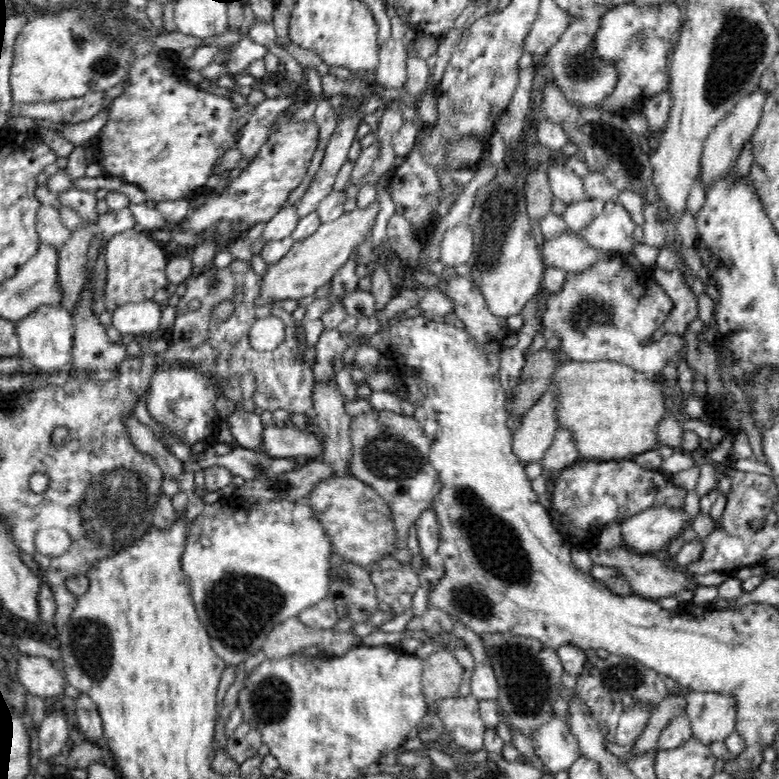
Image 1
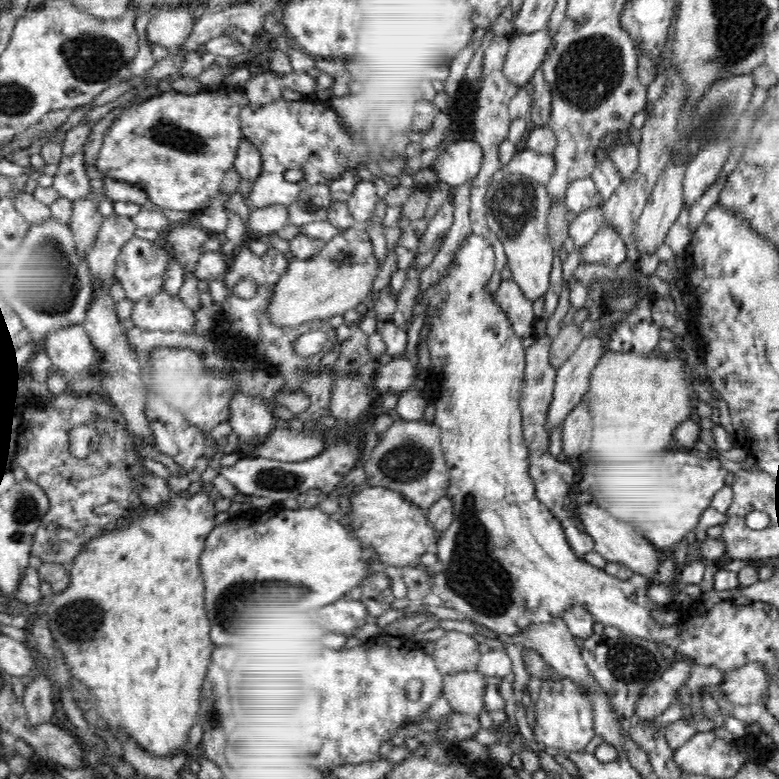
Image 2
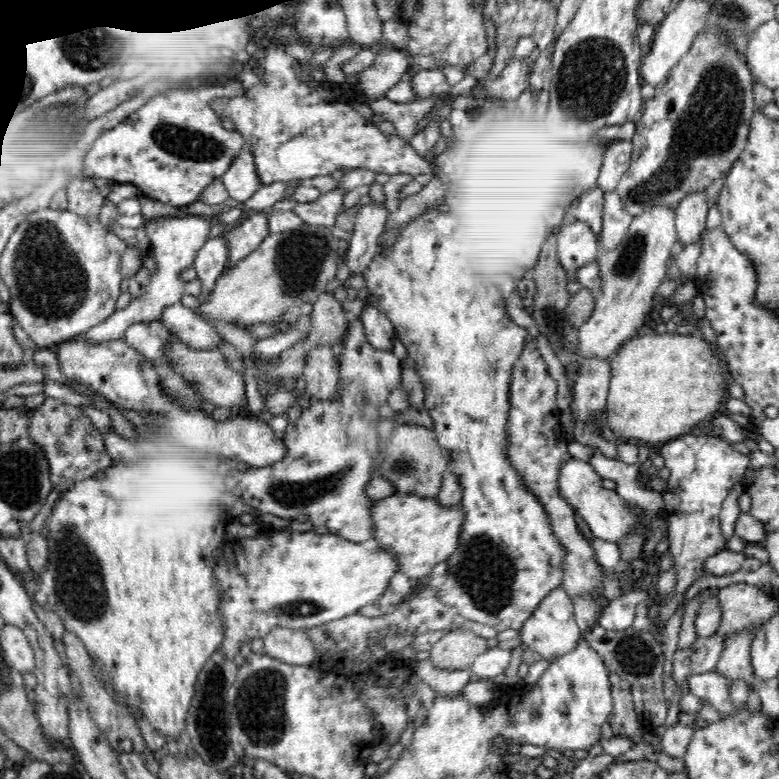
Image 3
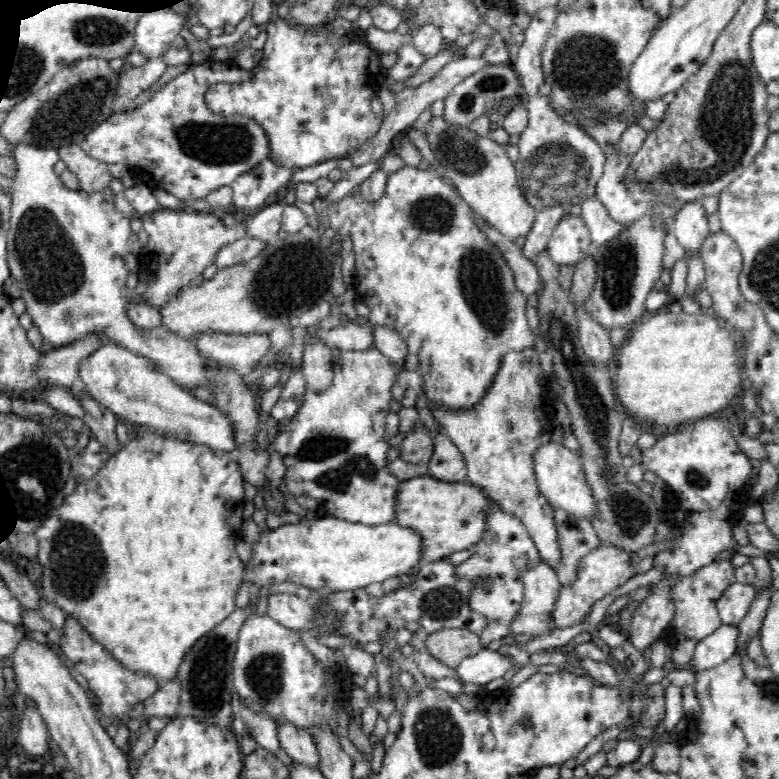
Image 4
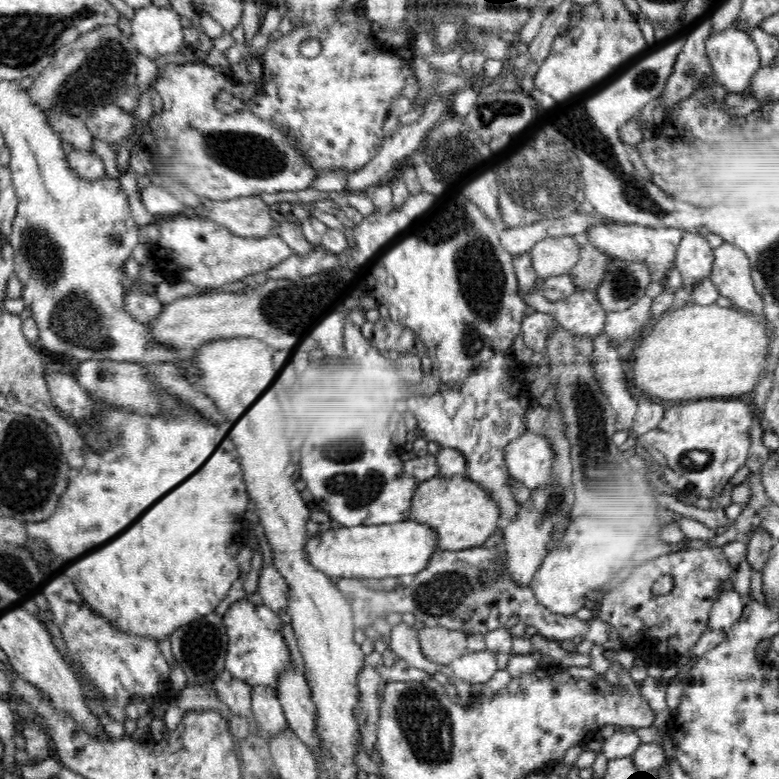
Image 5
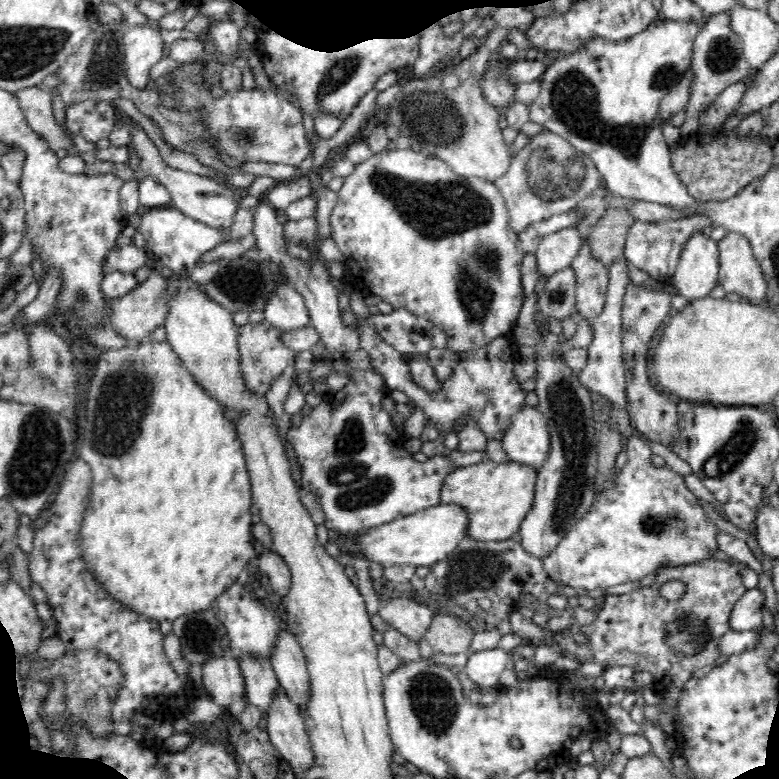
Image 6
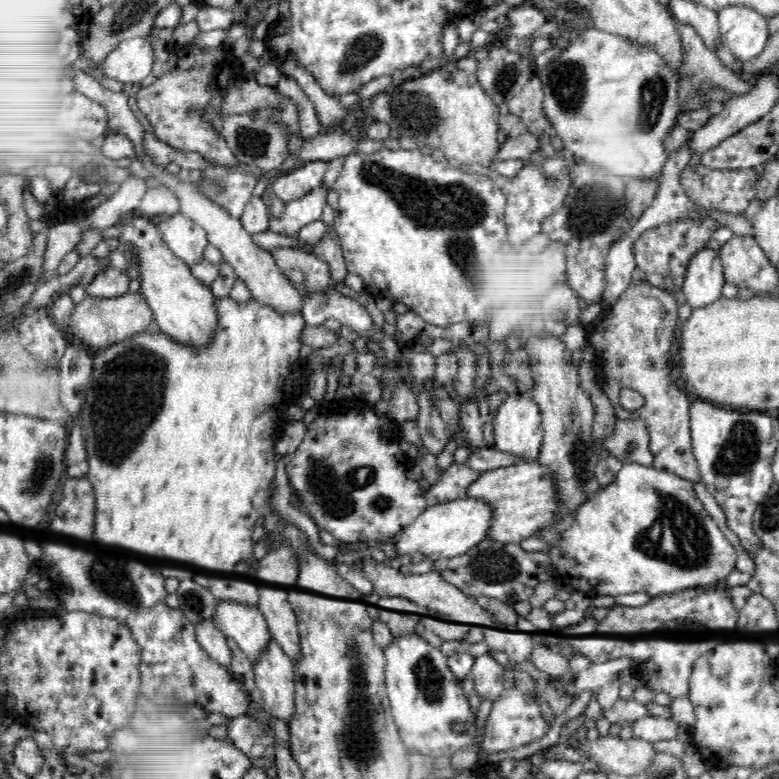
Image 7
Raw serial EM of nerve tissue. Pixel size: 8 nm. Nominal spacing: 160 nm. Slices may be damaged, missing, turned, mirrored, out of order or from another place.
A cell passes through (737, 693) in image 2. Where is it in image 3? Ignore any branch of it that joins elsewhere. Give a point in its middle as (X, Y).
(768, 650)

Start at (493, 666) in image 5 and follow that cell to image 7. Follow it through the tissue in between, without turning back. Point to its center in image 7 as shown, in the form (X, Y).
(489, 676)

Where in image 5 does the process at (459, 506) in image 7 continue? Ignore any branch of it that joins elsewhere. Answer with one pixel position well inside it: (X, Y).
(397, 549)

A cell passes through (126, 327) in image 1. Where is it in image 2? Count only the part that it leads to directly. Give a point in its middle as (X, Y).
(165, 312)

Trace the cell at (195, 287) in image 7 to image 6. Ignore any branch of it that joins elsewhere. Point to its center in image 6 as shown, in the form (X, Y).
(346, 721)

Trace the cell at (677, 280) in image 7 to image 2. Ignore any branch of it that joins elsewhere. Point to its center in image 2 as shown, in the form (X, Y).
(578, 196)

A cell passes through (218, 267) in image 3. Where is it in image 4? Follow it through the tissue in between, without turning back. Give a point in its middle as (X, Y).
(246, 249)

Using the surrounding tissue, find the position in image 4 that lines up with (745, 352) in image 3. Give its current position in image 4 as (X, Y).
(741, 343)

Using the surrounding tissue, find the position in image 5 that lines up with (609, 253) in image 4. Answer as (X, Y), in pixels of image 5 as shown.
(605, 261)

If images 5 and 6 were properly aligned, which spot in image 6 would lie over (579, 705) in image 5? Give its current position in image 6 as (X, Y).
(587, 709)

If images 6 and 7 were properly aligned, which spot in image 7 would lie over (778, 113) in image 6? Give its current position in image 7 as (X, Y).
(778, 117)

